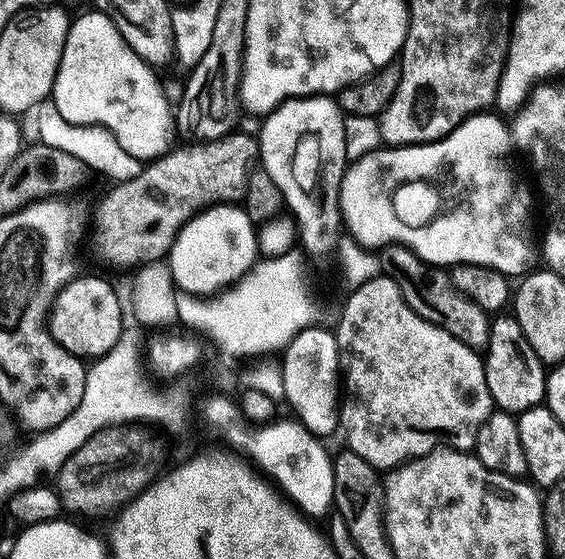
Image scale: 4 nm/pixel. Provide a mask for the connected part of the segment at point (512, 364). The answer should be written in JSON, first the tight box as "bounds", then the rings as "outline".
{"bounds":[482,315,546,415],"outline":[[[500,315],[489,324],[488,344],[482,356],[486,387],[490,387],[492,404],[497,410],[519,415],[545,400],[546,366],[534,355],[534,347],[526,343],[526,335],[522,335],[522,327],[518,327],[515,317]]]}

